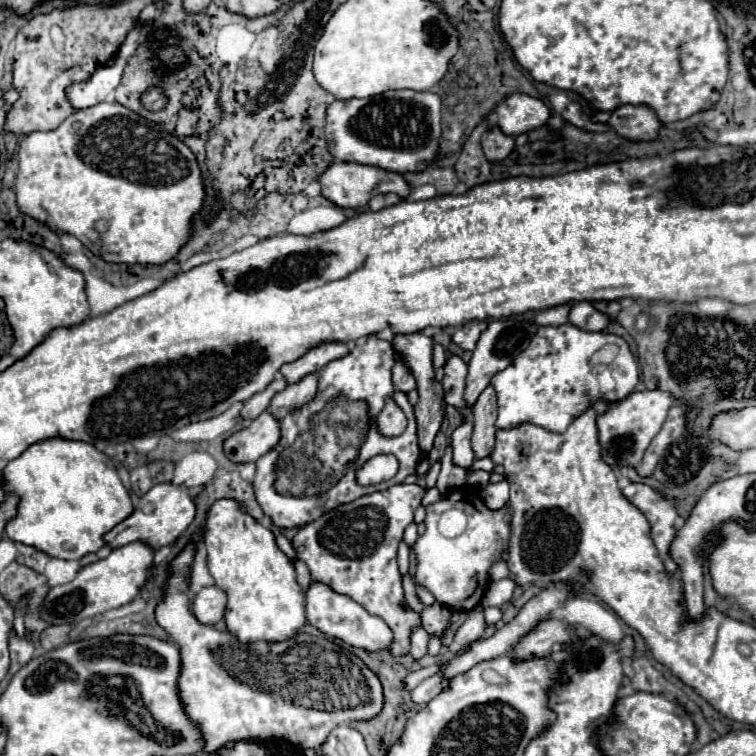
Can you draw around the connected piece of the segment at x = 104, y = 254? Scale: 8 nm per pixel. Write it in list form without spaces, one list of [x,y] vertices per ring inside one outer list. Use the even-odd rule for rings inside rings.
[[[99,102],[91,108],[85,110],[77,110],[73,114],[69,114],[55,130],[49,132],[29,132],[17,152],[17,162],[19,162],[19,172],[17,172],[17,182],[15,182],[15,194],[17,194],[17,206],[23,214],[41,220],[43,224],[47,224],[53,232],[65,232],[75,236],[77,240],[83,242],[83,246],[87,250],[91,250],[95,256],[103,258],[105,262],[111,264],[165,264],[169,260],[173,260],[179,250],[189,242],[191,238],[191,224],[193,224],[193,216],[203,208],[205,202],[205,184],[203,184],[203,174],[201,168],[195,160],[195,154],[189,150],[189,146],[185,146],[177,136],[173,136],[171,132],[163,130],[159,124],[135,114],[133,110],[117,104],[117,102]],[[95,220],[107,220],[109,222],[109,230],[105,234],[97,234],[93,230],[93,222]]]

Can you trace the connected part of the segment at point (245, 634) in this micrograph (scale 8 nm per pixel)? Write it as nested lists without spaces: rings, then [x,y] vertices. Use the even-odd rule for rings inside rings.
[[[221,498],[209,508],[207,528],[207,568],[215,584],[227,594],[225,622],[241,642],[279,642],[293,638],[305,620],[305,592],[295,580],[293,562],[279,550],[275,534],[259,524],[239,500]]]

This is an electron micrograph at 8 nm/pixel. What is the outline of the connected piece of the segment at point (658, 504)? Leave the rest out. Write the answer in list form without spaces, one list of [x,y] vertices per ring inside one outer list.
[[[629,482],[623,488],[625,496],[641,508],[641,512],[647,516],[649,526],[651,526],[651,538],[661,554],[661,560],[665,562],[665,568],[669,572],[677,570],[677,564],[673,564],[667,556],[669,544],[673,540],[673,532],[677,530],[677,524],[681,524],[681,518],[677,514],[677,500],[663,496],[659,490],[643,484],[643,482]]]

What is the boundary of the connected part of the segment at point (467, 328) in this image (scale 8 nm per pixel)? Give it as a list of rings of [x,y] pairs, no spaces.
[[[471,320],[471,322],[463,324],[451,338],[453,338],[453,342],[455,342],[457,346],[461,346],[463,350],[473,350],[483,328],[485,328],[485,322],[481,322],[481,320]]]

